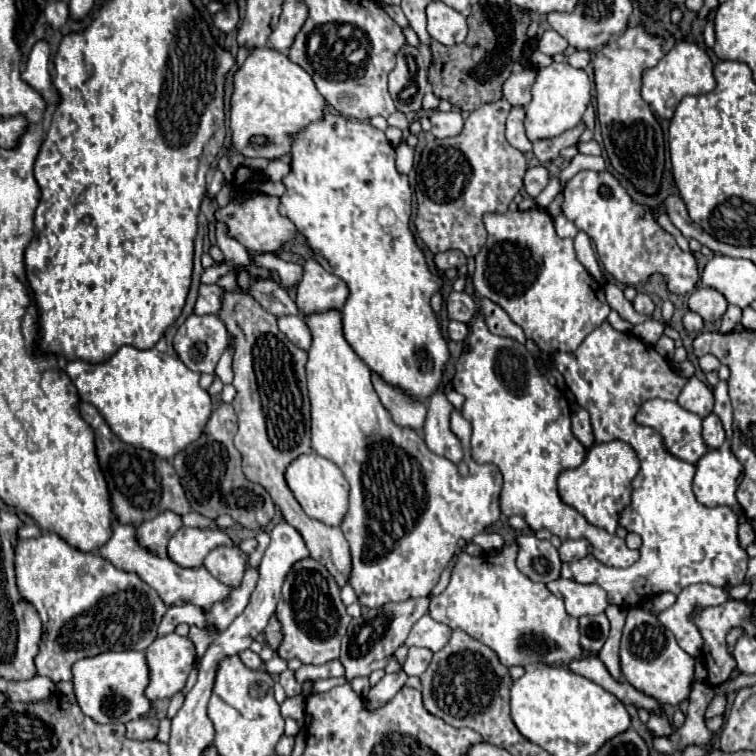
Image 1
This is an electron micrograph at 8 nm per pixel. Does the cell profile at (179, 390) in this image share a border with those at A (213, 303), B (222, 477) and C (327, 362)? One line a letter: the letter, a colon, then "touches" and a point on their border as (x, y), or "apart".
A: apart
B: touches (196, 438)
C: apart

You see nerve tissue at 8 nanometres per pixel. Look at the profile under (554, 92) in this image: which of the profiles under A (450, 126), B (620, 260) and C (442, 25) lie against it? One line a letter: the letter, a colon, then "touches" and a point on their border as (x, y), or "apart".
A: apart
B: apart
C: apart

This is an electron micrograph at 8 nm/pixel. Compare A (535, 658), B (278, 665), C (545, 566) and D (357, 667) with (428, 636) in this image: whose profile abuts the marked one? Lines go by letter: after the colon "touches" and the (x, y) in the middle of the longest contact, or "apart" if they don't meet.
A: touches (440, 621)
B: apart
C: apart
D: touches (412, 626)

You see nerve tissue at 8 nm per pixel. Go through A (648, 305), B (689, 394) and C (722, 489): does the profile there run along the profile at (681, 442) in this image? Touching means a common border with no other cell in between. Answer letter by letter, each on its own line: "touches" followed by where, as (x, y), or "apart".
A: apart
B: touches (687, 409)
C: touches (701, 457)

